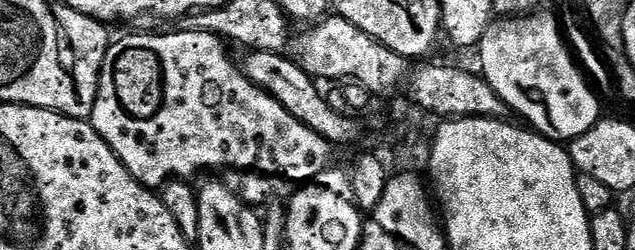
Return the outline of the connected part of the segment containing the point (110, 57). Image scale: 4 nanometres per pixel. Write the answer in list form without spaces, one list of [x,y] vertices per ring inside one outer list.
[[[170,30],[170,35],[129,35],[126,39],[114,38],[109,44],[105,60],[101,66],[101,76],[97,86],[97,96],[91,122],[93,127],[107,141],[107,145],[117,155],[117,159],[135,177],[139,182],[150,189],[160,189],[170,181],[189,181],[192,175],[197,175],[200,171],[222,171],[223,182],[229,186],[244,203],[258,205],[264,199],[272,197],[276,191],[284,189],[288,183],[297,183],[293,185],[304,185],[317,178],[319,173],[323,173],[330,166],[329,158],[332,157],[334,148],[319,133],[315,133],[303,121],[291,117],[275,97],[271,97],[263,89],[255,86],[240,66],[233,64],[233,59],[229,56],[230,48],[226,40],[211,33],[191,33],[190,31]]]

